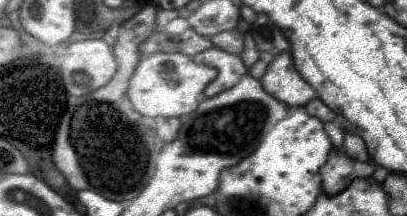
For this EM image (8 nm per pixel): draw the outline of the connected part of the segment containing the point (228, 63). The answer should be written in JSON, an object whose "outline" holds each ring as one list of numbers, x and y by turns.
{"outline":[[212,46,212,48,208,48,208,50,200,52,200,54,196,54,192,60,198,62,198,64,204,64,204,66,210,66,210,68,218,70,218,76,214,78,214,82,210,82,206,86,206,90,204,90,206,98,216,96,216,94,220,94,220,92,236,86,238,80,248,72,248,68,244,66,244,62,242,62,240,56,224,52,220,48,216,48,216,46]]}

